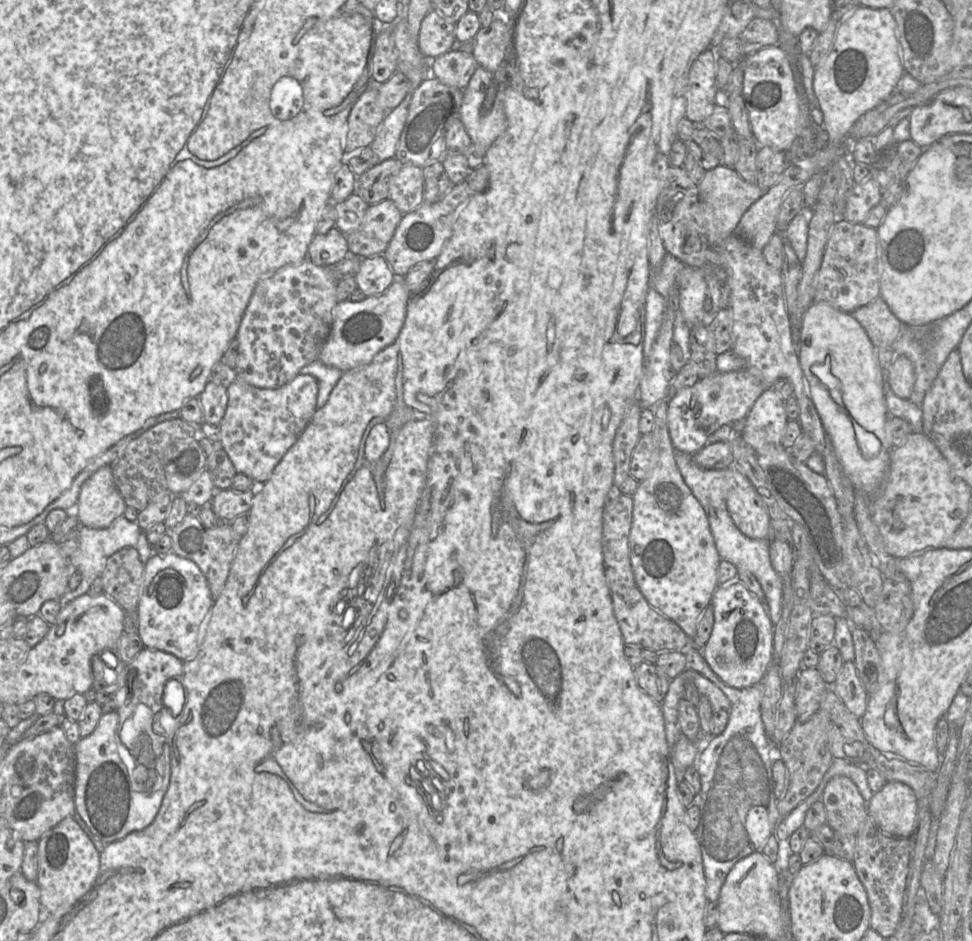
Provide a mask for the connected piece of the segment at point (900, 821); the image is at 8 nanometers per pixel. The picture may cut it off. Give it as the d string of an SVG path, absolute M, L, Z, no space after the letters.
M887 782L867 803L868 817L885 834L909 838L915 831L918 800L901 782Z

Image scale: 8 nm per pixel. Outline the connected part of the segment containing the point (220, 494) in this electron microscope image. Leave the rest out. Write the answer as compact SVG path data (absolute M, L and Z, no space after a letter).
M217 490L210 507L223 522L231 523L237 516L248 514L253 504L254 491Z

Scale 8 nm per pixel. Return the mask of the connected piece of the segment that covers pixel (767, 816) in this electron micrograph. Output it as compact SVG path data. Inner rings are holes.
M718 680L717 685L731 702L728 723L723 732L712 738L703 738L701 735L697 742L689 740L681 733L670 751L678 783L684 780L685 771L691 765L695 766L700 776L701 789L693 800L693 804L696 804L700 809L700 822L694 834L700 846L705 878L705 896L708 902L718 900L721 887L731 868L751 853L761 852L763 845L774 834L781 821L772 776L772 762L777 757L774 746L771 745L765 733L760 712L763 684L759 681L750 687L734 688Z

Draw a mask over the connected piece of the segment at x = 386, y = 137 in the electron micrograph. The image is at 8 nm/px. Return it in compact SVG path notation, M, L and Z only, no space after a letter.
M411 94L392 111L387 113L381 121L375 138L370 144L373 151L373 166L384 160L394 158L397 144L405 124Z

